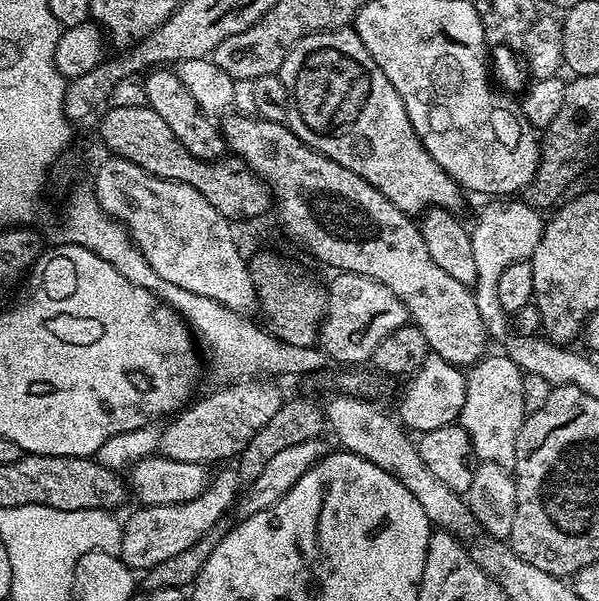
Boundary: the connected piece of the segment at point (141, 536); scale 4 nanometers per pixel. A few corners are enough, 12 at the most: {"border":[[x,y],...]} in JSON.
{"border":[[238,472],[191,501],[138,506],[119,558],[134,572],[183,553],[230,514]]}

